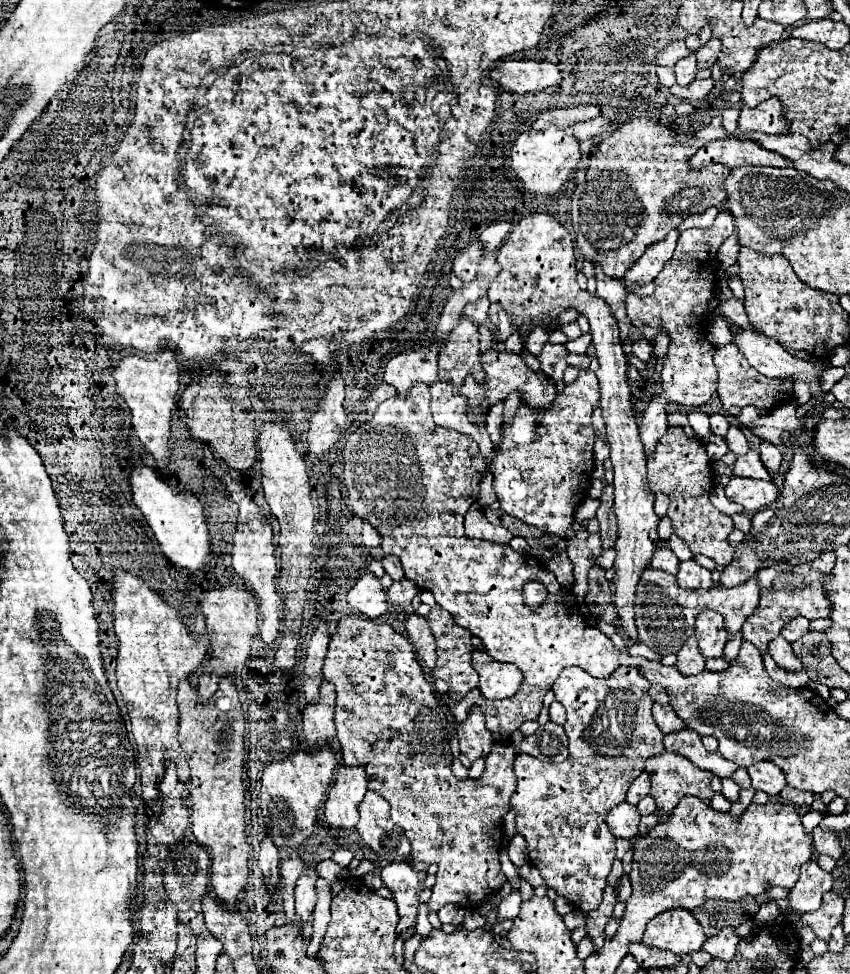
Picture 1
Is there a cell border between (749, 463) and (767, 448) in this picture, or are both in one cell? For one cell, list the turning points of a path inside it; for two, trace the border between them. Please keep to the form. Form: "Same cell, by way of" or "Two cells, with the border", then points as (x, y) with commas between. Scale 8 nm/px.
Two cells, with the border (757, 449), (759, 450), (760, 458), (763, 462), (763, 465), (765, 466), (765, 469), (772, 476)

